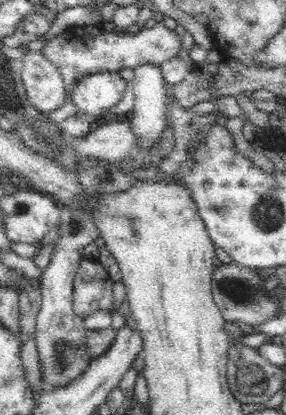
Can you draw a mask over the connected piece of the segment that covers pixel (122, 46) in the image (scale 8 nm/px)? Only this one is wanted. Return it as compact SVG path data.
M163 24L152 29L143 29L136 34L128 35L118 31L107 32L101 25L83 25L70 27L56 37L48 39L42 54L63 76L67 88L68 101L70 89L78 77L96 71L120 71L123 68L141 67L147 63L160 64L162 61L176 56L181 49L179 38Z

